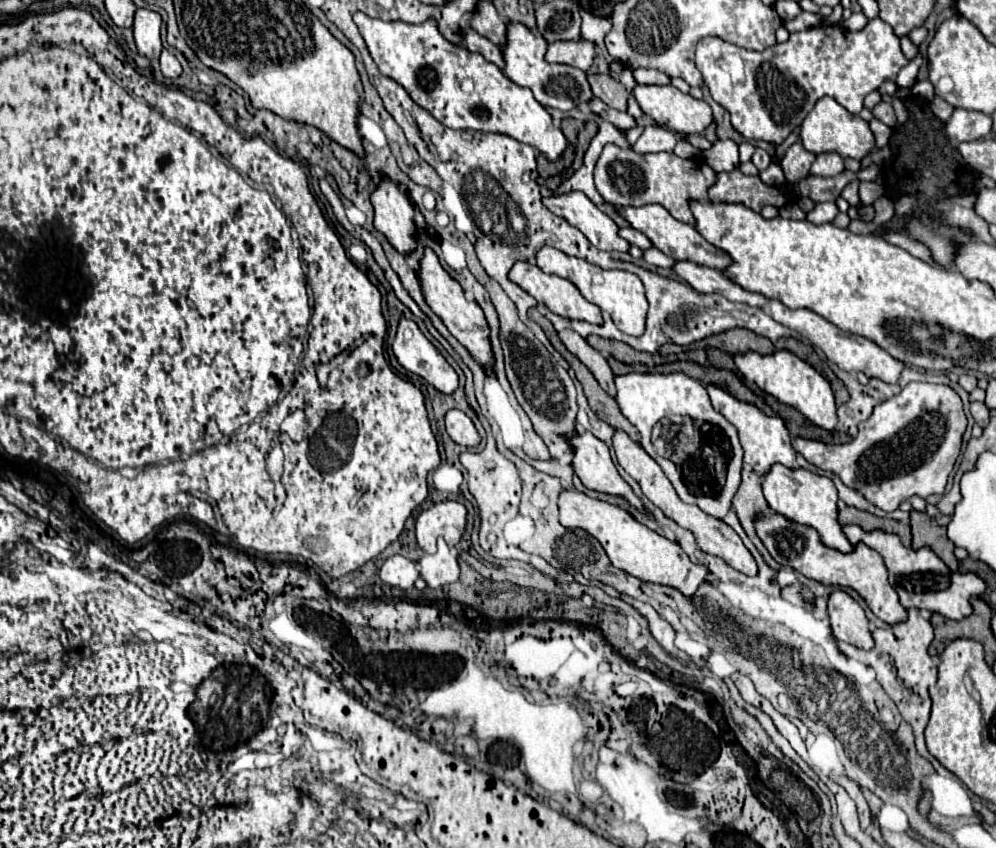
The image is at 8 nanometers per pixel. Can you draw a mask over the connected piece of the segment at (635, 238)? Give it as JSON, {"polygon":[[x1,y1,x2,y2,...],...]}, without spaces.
{"polygon":[[631,226,621,228,621,230,619,230,619,236,621,236,621,238,625,238,629,244,639,246,641,250,647,250,647,248,651,248,651,246,653,246,653,244,651,244,651,240,649,240,643,232,639,232,639,230,631,228]]}

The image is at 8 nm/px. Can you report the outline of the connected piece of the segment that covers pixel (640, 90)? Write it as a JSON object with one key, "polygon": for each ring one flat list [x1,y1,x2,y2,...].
{"polygon":[[637,84,633,88,633,96,637,98,641,110,651,116,657,124,673,130,673,132,683,132,683,134,701,134,711,122,713,122,713,114,711,114,711,106,703,100,697,100,689,94,679,92,675,86,641,86]]}

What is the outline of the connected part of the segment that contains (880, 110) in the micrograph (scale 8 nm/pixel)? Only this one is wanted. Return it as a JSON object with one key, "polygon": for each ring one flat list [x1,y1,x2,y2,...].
{"polygon":[[879,102,871,112,873,112,873,116,875,116,877,120,881,120,883,124,887,124,887,126,891,126,891,128,897,124,897,120,895,120,895,112,893,112,893,106,887,104,887,102]]}

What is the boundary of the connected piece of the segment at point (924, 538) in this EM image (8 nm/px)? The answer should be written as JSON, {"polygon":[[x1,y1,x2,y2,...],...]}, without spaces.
{"polygon":[[911,512,911,530,913,530,913,550,923,548,925,544,953,570,957,572,959,560,953,554,953,542,945,536,945,528,941,528,931,516,925,512]]}

